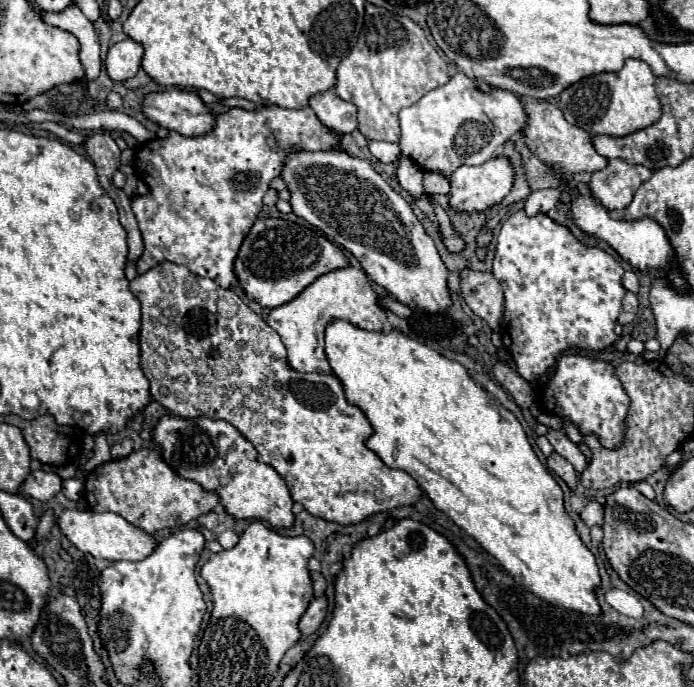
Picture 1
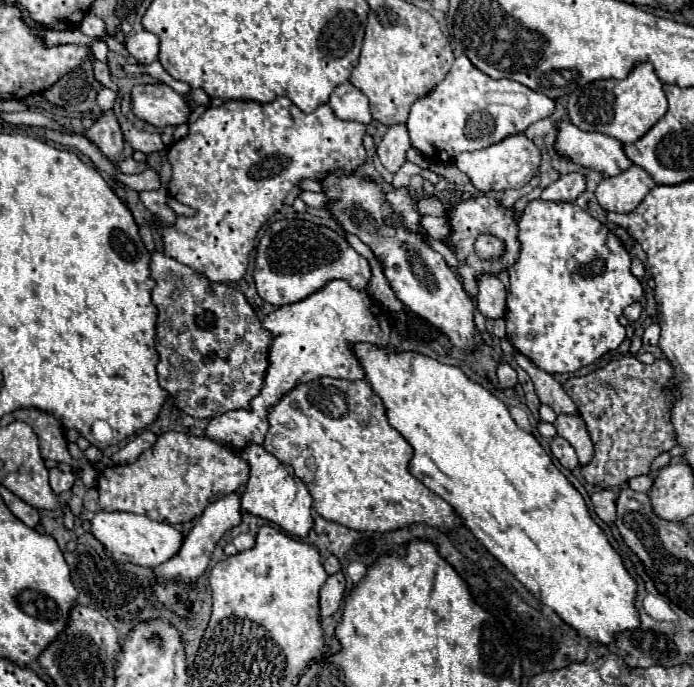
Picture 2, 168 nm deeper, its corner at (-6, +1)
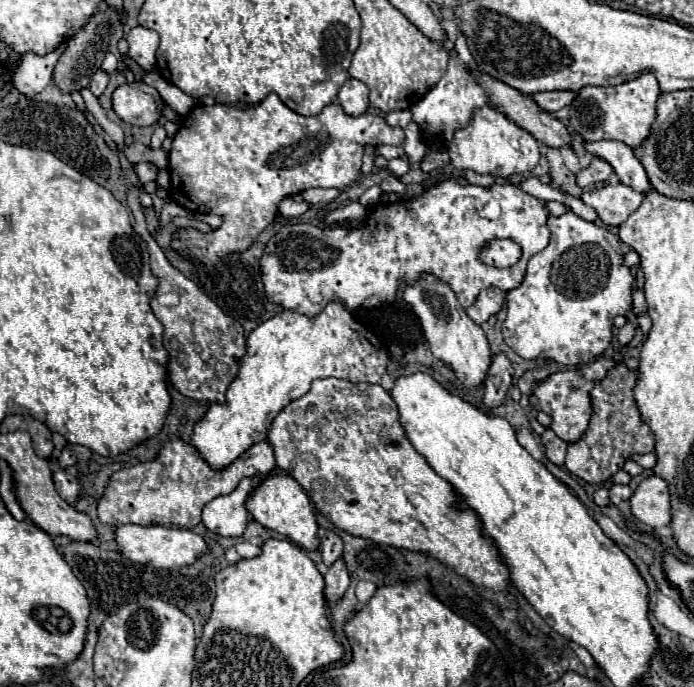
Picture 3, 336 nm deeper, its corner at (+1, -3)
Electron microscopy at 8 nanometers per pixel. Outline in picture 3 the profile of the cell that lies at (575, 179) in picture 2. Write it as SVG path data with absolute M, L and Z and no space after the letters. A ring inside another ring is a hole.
M595 157L587 169L577 173L577 183L579 183L579 187L587 187L589 183L607 181L611 175L613 175L613 167L605 159Z

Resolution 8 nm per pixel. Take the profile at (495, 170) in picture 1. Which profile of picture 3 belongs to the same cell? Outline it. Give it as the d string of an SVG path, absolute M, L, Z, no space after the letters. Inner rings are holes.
M485 105L473 111L467 127L453 133L453 139L449 141L449 157L457 169L473 169L475 173L511 177L515 173L531 171L539 163L541 151L531 133L515 125L505 113Z

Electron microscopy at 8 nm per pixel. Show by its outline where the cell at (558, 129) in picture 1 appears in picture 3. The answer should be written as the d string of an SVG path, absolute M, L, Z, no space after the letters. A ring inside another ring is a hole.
M595 141L595 143L585 143L585 147L595 157L603 157L605 161L609 161L621 183L631 185L631 189L635 189L637 193L643 193L643 195L653 191L653 185L647 177L645 167L635 157L635 153L629 145L619 143L619 141Z

